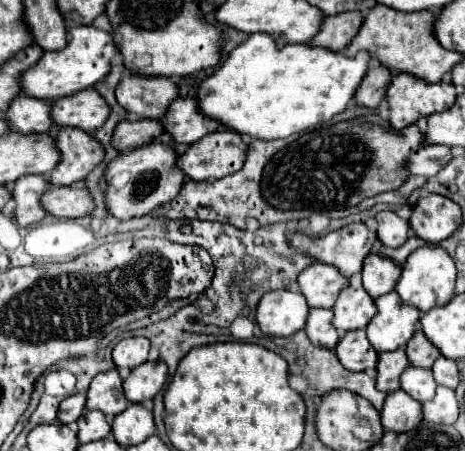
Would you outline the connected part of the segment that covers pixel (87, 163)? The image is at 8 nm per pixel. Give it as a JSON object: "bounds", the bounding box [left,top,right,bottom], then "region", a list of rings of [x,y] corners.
{"bounds":[47,127,105,187],"region":[[[61,127],[55,145],[61,153],[61,159],[47,181],[57,187],[83,181],[105,155],[101,145],[85,131],[77,131],[77,127]]]}

